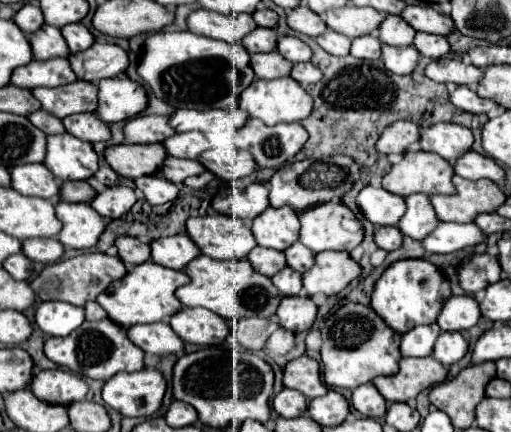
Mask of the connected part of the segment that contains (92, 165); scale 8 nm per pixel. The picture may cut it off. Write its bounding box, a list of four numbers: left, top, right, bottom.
[44,134,98,180]

